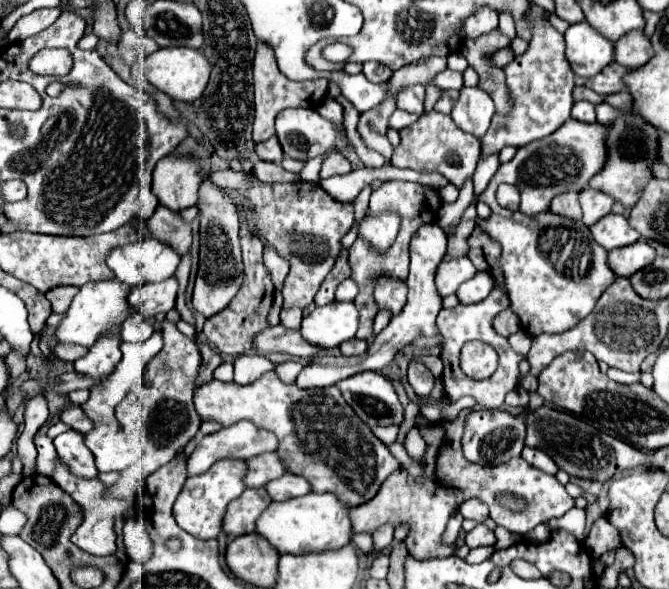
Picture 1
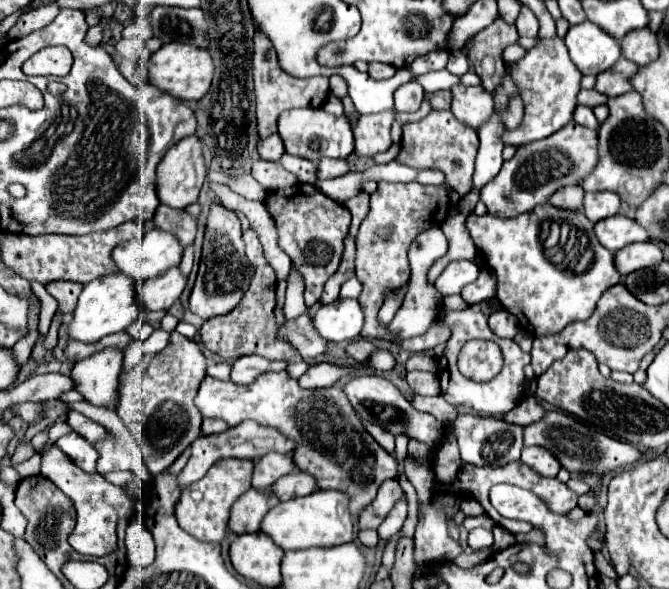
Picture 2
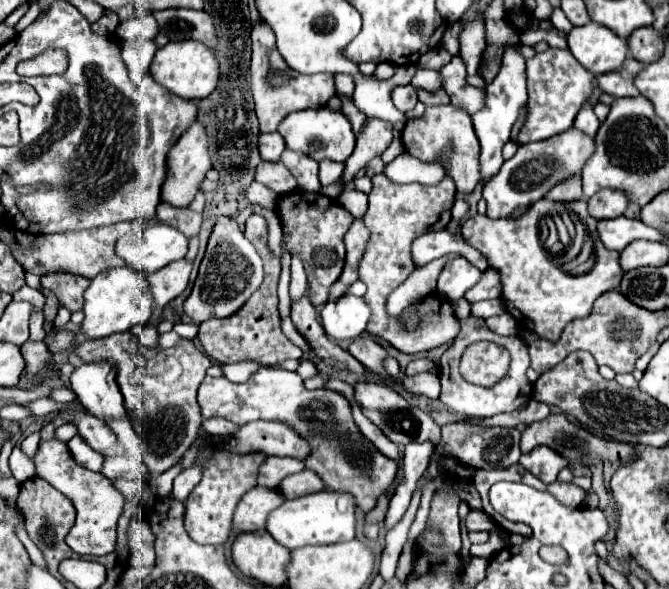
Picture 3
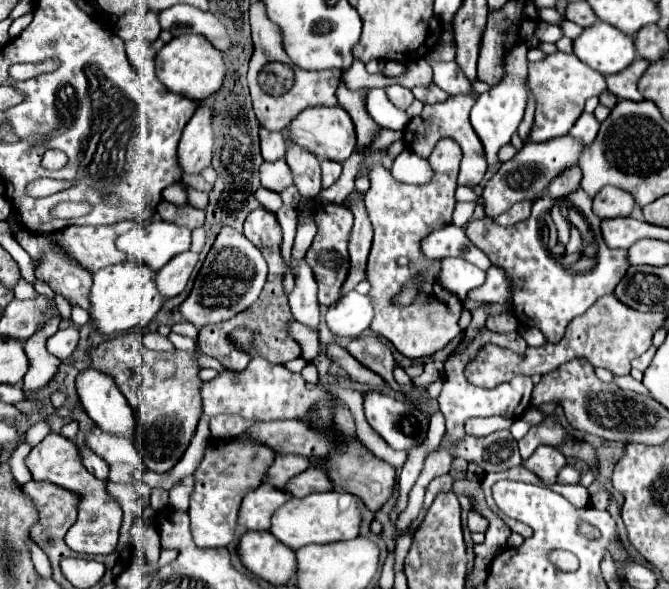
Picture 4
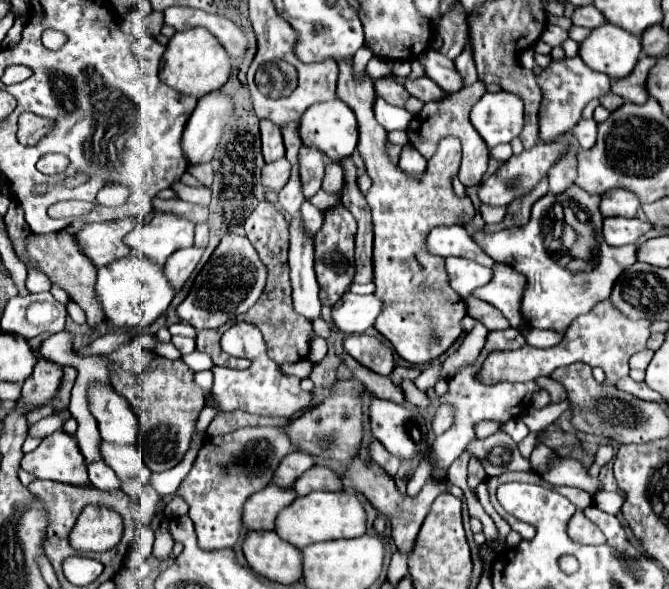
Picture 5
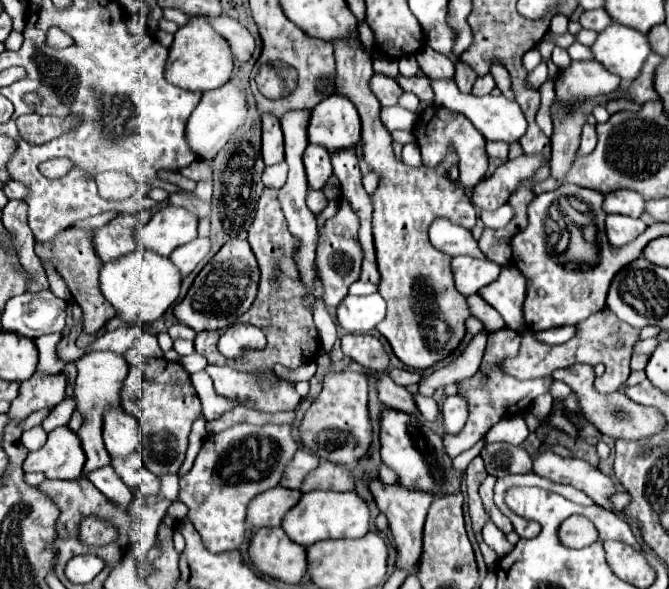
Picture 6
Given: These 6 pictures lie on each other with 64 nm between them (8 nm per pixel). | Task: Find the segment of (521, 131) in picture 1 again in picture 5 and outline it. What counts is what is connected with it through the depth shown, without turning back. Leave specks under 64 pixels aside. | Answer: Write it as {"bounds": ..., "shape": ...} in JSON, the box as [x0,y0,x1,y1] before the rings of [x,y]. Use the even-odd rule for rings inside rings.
{"bounds":[534,56,612,142],"shape":[[[578,56],[560,58],[560,60],[552,58],[552,62],[546,68],[534,68],[534,74],[542,90],[542,102],[540,102],[540,112],[538,112],[542,142],[552,142],[560,138],[562,134],[570,132],[582,118],[584,106],[592,98],[600,98],[606,92],[610,92],[610,84],[612,84],[612,80],[606,74],[588,68]]]}

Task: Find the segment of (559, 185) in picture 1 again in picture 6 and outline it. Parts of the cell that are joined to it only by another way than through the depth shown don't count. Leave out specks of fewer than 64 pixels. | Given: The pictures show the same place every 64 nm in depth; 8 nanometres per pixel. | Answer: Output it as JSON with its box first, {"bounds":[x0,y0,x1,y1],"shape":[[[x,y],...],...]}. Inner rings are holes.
{"bounds":[472,154,546,210],"shape":[[[522,154],[514,160],[508,160],[506,164],[496,168],[492,178],[484,178],[474,188],[472,202],[482,210],[500,208],[502,204],[508,202],[512,192],[516,192],[516,188],[524,180],[534,178],[538,168],[544,164],[546,164],[544,156],[528,156],[528,154]]]}

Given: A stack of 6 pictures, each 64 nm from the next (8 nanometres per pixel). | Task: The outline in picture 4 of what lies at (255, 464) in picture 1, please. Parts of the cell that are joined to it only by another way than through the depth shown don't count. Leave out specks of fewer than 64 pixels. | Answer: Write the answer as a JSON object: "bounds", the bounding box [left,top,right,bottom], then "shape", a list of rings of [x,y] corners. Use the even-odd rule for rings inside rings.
{"bounds":[264,454,310,490],"shape":[[[296,454],[276,456],[276,460],[268,466],[268,472],[264,474],[264,482],[282,490],[284,484],[292,476],[304,472],[308,466],[310,466],[310,460],[308,458],[302,458],[302,456],[296,456]]]}

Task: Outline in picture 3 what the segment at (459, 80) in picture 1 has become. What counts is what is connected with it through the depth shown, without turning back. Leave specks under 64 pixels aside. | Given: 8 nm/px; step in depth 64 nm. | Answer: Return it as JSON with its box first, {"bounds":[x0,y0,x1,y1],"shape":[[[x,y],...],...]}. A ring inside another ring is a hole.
{"bounds":[412,68,442,90],"shape":[[[422,68],[416,70],[412,84],[418,86],[418,88],[424,88],[424,90],[440,90],[442,88],[440,74],[434,72],[434,70],[422,70]]]}

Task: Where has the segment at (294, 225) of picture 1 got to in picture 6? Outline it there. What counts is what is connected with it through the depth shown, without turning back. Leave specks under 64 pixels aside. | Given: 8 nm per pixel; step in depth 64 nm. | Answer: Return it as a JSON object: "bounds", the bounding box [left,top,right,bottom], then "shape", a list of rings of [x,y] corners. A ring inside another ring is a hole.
{"bounds":[316,198,362,308],"shape":[[[342,198],[340,202],[340,210],[336,212],[336,216],[328,218],[322,226],[322,230],[318,232],[318,252],[316,252],[316,270],[318,270],[318,278],[324,286],[324,304],[330,308],[336,308],[342,298],[348,294],[348,288],[352,282],[358,280],[360,276],[360,266],[362,266],[362,248],[358,244],[358,216],[352,212],[350,204]]]}

